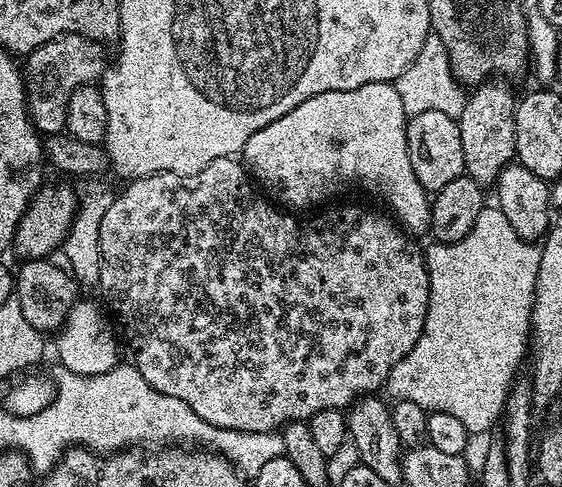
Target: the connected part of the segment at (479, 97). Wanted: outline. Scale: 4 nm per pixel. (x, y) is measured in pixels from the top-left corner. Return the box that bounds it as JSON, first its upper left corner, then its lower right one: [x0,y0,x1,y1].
[459,81,517,185]

